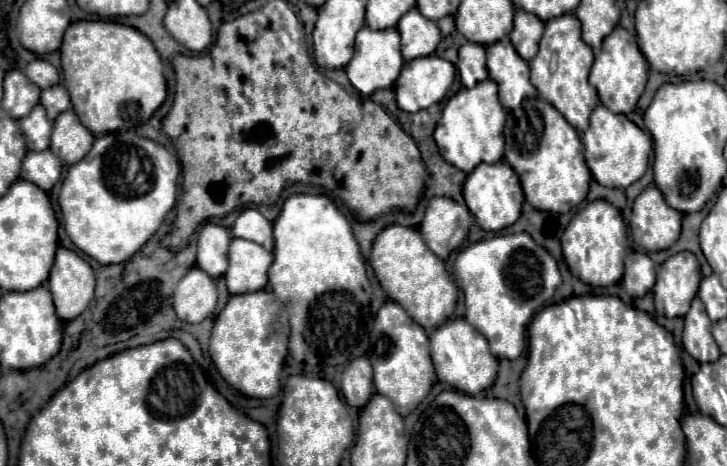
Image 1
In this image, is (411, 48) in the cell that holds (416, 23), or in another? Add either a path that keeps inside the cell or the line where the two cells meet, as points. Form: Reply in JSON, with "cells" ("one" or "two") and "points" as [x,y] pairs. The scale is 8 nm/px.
{"cells":"one","points":[[424,36]]}

